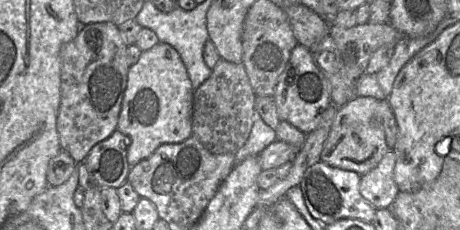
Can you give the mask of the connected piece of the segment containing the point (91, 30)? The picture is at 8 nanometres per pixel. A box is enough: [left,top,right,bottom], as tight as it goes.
[57,22,130,163]

